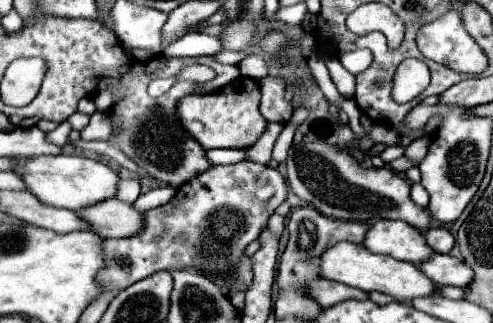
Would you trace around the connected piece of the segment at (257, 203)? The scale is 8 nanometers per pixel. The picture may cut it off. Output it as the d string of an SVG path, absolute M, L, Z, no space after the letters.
M237 162L229 166L211 166L207 172L195 176L187 184L183 184L175 198L159 208L147 210L143 214L143 230L135 236L127 238L109 238L101 242L105 266L97 274L97 284L103 292L107 290L123 290L157 270L185 270L185 268L201 268L201 270L229 270L237 258L243 256L247 244L251 244L257 234L267 226L269 216L277 210L281 202L287 198L287 184L279 170L253 162Z

